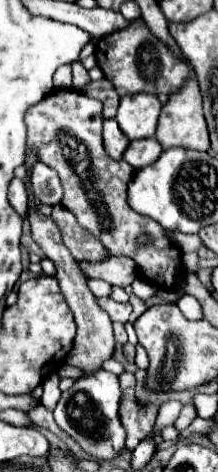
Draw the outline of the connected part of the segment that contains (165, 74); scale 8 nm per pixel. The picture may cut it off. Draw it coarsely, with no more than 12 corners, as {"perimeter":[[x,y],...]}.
{"perimeter":[[137,19],[103,37],[97,65],[123,97],[173,93],[189,65]]}

